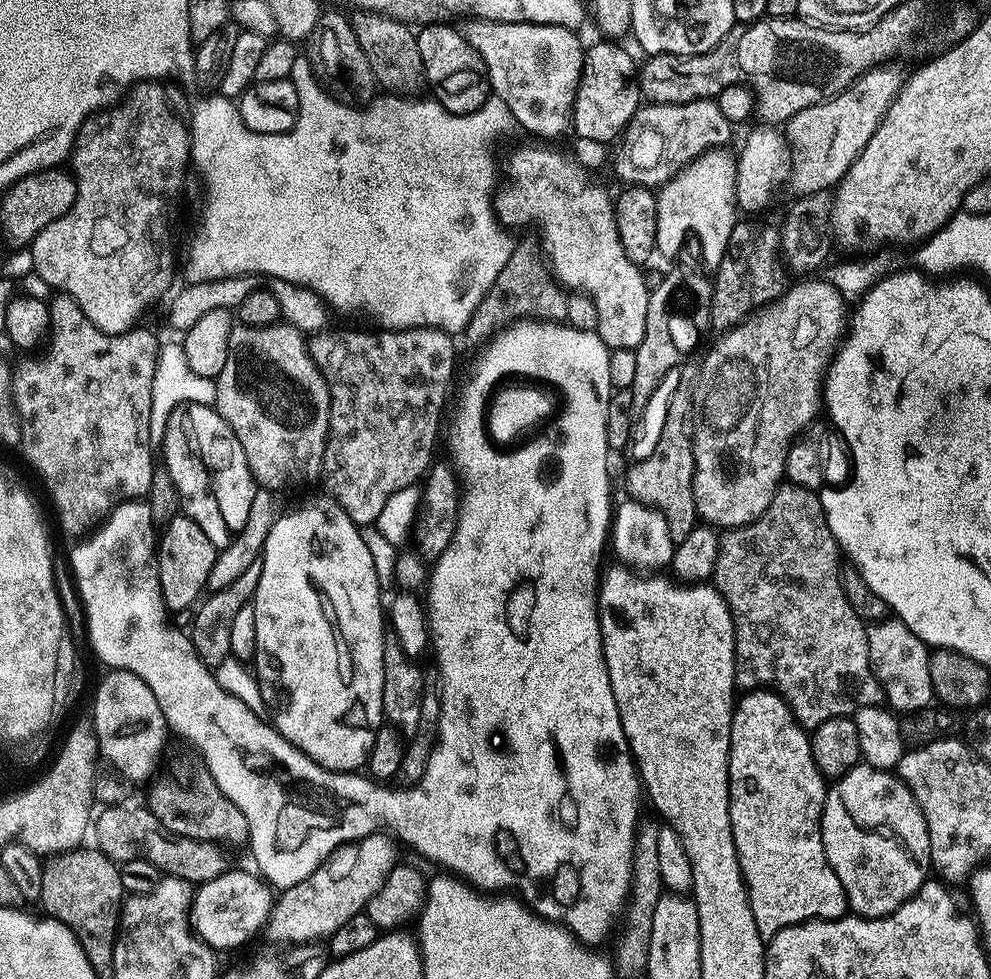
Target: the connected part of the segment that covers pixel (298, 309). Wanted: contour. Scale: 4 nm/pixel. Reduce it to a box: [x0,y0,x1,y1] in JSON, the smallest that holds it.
[168,273,328,334]

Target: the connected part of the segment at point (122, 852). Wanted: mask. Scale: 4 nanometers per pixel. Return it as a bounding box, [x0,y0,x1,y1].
[95,804,229,886]

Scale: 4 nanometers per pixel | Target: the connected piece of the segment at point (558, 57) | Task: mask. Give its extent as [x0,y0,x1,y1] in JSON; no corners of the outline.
[462,19,585,136]

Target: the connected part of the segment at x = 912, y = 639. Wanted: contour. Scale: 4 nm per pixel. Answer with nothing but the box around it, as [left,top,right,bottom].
[867,618,934,714]

